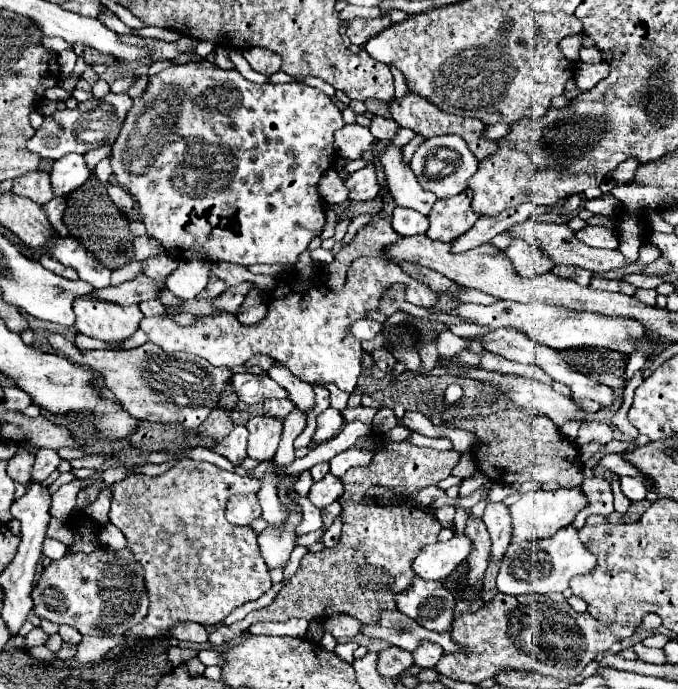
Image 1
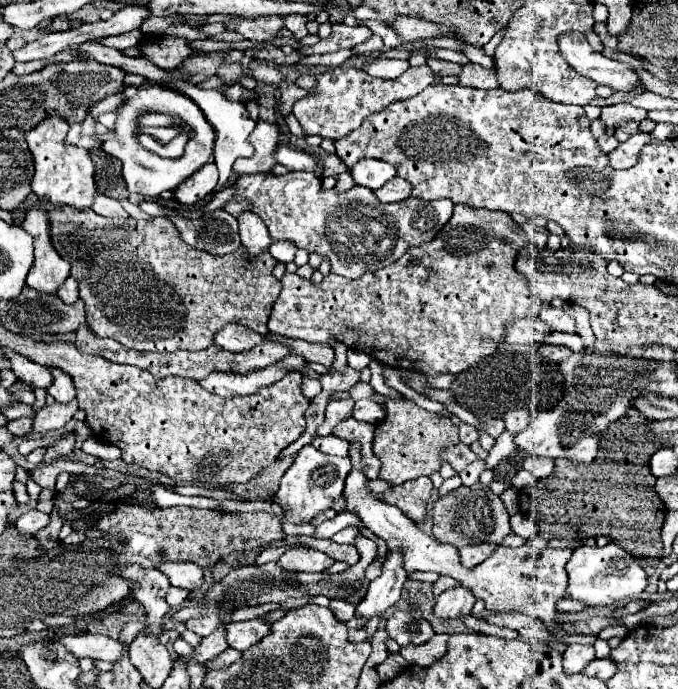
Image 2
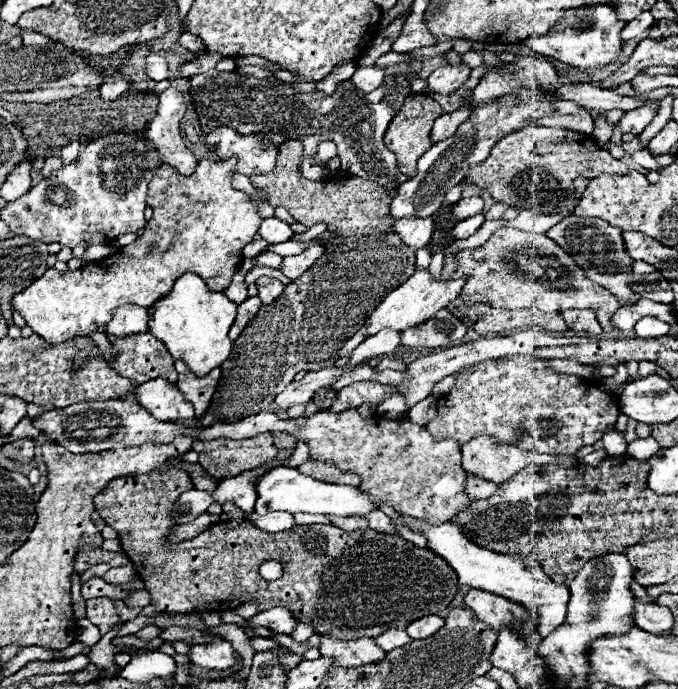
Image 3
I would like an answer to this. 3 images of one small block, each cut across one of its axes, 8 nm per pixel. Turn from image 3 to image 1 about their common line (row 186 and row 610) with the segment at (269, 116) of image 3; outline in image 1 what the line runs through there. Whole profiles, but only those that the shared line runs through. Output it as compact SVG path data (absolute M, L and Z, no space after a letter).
M384 610L382 620L374 626L364 626L362 634L372 636L372 638L382 638L382 640L390 642L392 646L398 646L408 652L414 652L420 646L420 642L424 642L424 640L440 644L444 648L444 652L452 652L452 654L454 652L468 652L466 648L456 646L456 642L450 638L450 632L436 634L432 630L426 630L398 610Z

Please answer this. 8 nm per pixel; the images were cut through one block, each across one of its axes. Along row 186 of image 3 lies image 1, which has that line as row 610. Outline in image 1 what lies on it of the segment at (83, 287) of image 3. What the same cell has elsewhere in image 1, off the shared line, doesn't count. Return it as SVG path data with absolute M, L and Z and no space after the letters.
M188 458L178 460L170 470L160 476L132 474L110 486L112 504L110 504L110 522L126 536L128 550L138 558L144 568L146 592L150 598L148 616L130 628L122 636L83 636L77 645L75 659L80 664L100 662L110 650L127 645L128 637L135 639L164 638L170 636L172 626L180 622L198 622L202 626L220 624L234 608L258 600L264 592L270 590L272 582L268 576L268 566L260 554L258 538L252 528L232 526L226 516L226 502L230 496L258 492L260 479L240 476L236 472L222 470L208 462L194 462Z

